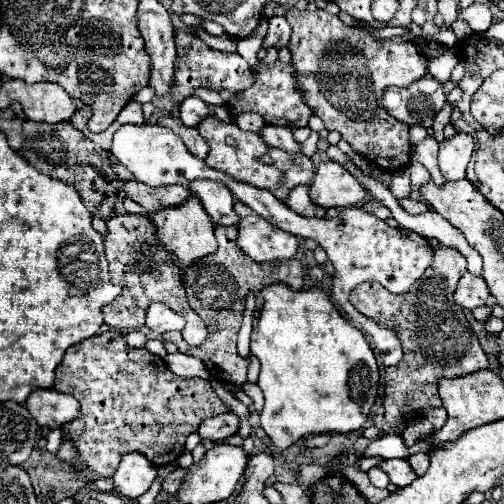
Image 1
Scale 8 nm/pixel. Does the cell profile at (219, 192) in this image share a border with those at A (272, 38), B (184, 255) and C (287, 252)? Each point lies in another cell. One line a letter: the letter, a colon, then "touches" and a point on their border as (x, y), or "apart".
A: apart
B: touches (203, 208)
C: touches (235, 212)

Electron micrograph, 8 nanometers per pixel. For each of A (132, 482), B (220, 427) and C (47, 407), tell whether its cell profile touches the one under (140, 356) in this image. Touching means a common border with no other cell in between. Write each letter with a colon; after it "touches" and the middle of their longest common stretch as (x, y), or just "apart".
A: touches (134, 452)
B: touches (211, 417)
C: touches (77, 402)

